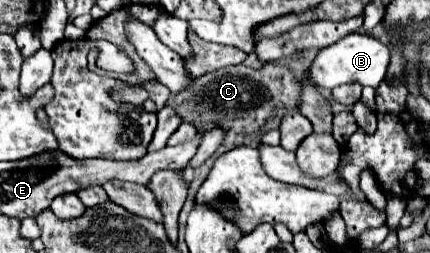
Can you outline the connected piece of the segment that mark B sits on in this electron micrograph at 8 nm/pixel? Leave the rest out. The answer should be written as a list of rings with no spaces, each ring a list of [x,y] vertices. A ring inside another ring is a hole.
[[[353,32],[353,34],[345,36],[343,40],[329,44],[317,52],[317,56],[313,58],[313,62],[309,66],[309,78],[313,80],[313,84],[317,88],[323,88],[323,90],[325,88],[333,90],[341,84],[353,84],[353,82],[377,88],[377,84],[385,78],[387,66],[389,66],[387,46],[369,34]]]

